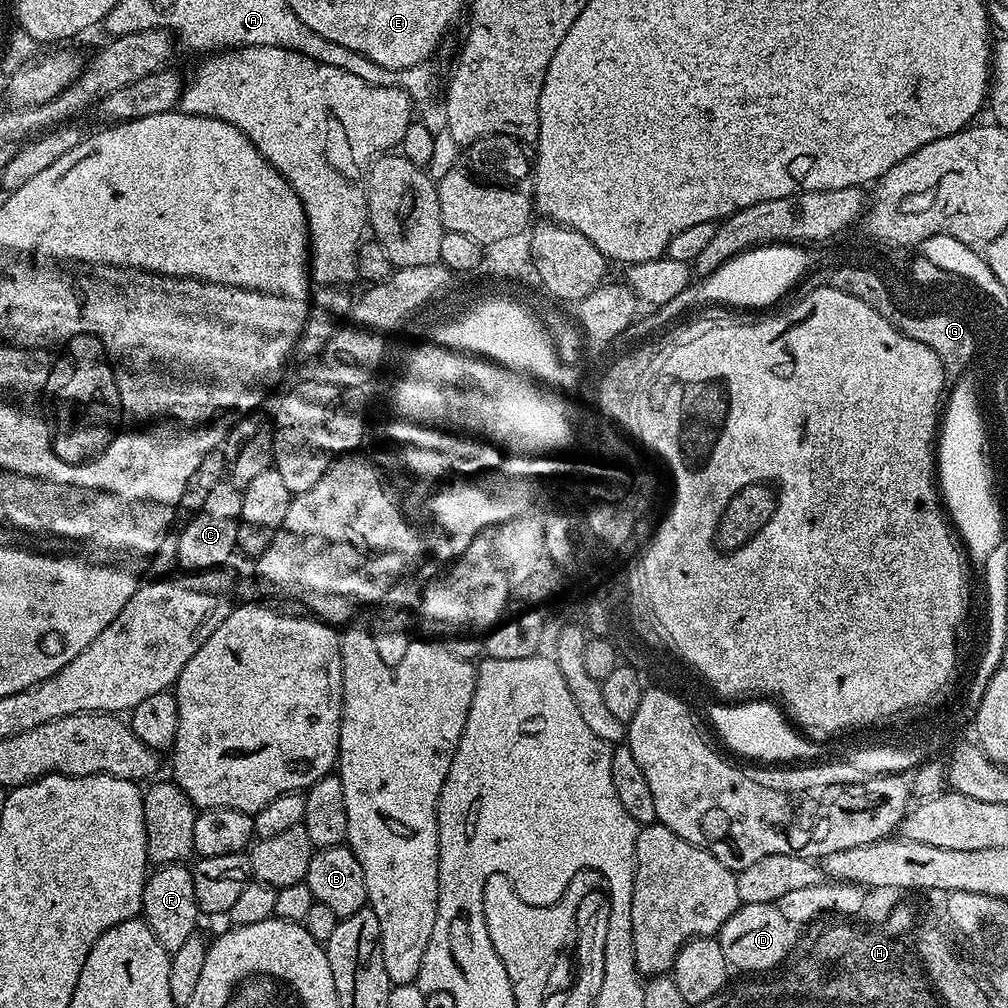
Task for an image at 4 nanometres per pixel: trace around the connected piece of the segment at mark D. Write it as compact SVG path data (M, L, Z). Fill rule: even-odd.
M741 904L738 911L730 914L730 918L726 918L726 922L720 927L718 939L722 946L722 954L726 954L733 969L741 968L744 972L768 972L771 968L779 969L793 955L796 932L797 925L791 924L775 904Z

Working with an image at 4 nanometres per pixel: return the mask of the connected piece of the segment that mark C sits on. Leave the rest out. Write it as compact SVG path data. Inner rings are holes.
M218 483L214 486L214 490L210 490L202 510L198 510L198 514L183 521L181 528L184 529L179 530L177 535L177 565L185 573L209 572L211 568L224 568L227 565L226 562L231 558L232 552L237 551L243 497L243 491L235 488L232 483Z

